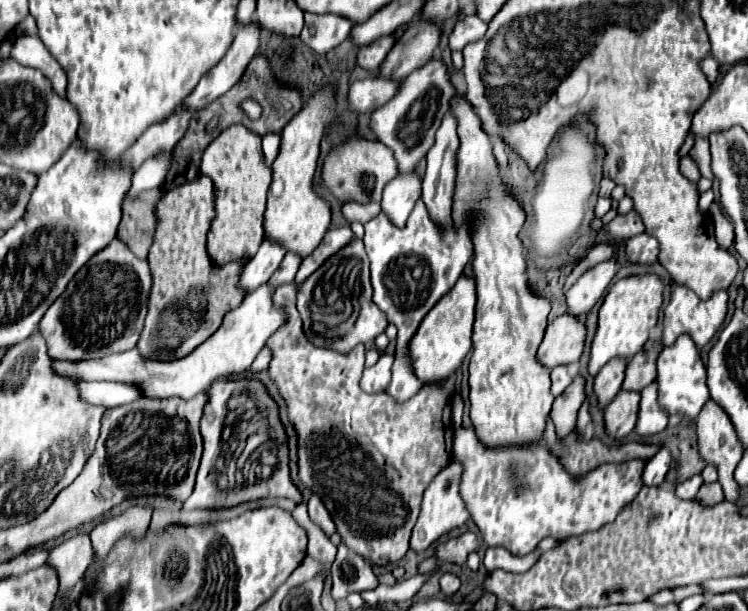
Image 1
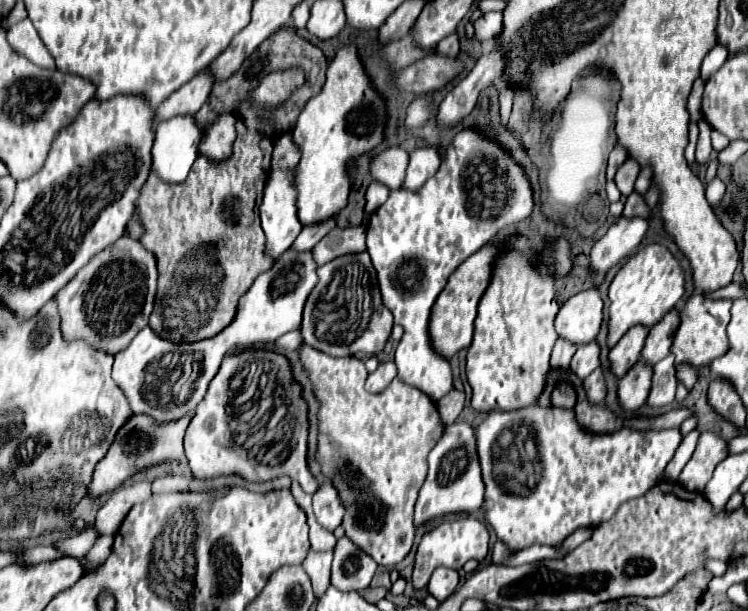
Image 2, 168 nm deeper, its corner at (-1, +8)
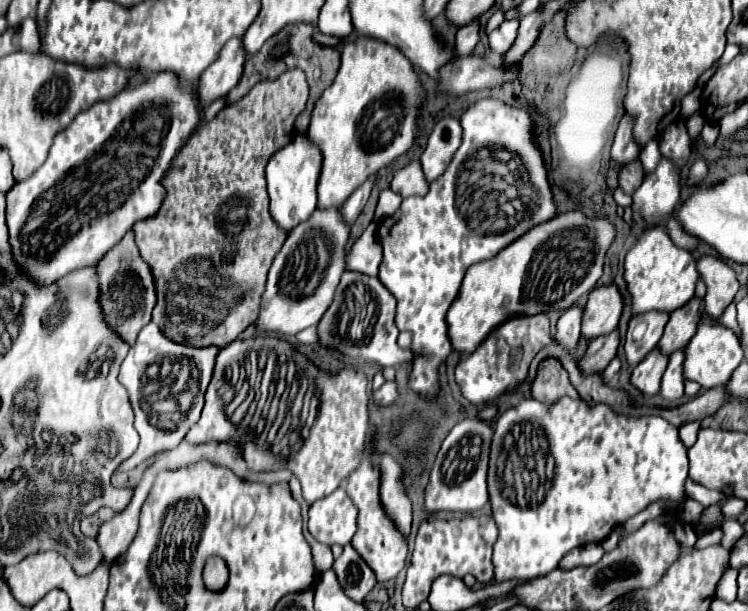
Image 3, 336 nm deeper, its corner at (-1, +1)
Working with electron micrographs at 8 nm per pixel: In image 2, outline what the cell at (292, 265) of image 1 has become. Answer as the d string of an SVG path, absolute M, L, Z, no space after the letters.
M328 220L326 224L314 224L314 228L302 228L302 232L298 234L298 238L294 240L294 244L290 246L294 252L308 252L312 250L332 228L336 226L336 220Z

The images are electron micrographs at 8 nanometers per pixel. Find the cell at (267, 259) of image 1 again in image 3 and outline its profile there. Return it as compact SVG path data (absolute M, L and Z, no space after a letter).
M296 135L286 147L276 151L266 167L266 179L268 179L268 195L270 195L270 215L274 221L286 229L292 231L302 219L308 219L310 211L316 209L318 201L318 179L322 169L322 153L320 149L308 139L308 135Z

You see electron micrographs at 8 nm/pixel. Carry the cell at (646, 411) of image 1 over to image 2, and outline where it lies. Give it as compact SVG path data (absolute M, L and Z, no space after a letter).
M666 356L654 366L654 376L652 376L652 388L648 394L646 404L652 408L662 408L674 402L676 394L676 376L674 376L674 356Z

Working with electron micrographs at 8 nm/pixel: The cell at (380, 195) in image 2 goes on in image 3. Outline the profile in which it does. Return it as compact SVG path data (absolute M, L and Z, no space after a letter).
M384 189L384 191L380 193L380 199L378 199L376 219L384 219L384 217L394 215L400 205L402 205L402 197L400 197L398 193L394 193L392 189Z

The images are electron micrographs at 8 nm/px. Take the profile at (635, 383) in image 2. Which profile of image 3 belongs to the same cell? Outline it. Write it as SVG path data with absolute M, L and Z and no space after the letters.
M658 347L652 349L632 371L632 385L636 385L644 395L654 395L660 391L660 379L666 371L668 355Z

